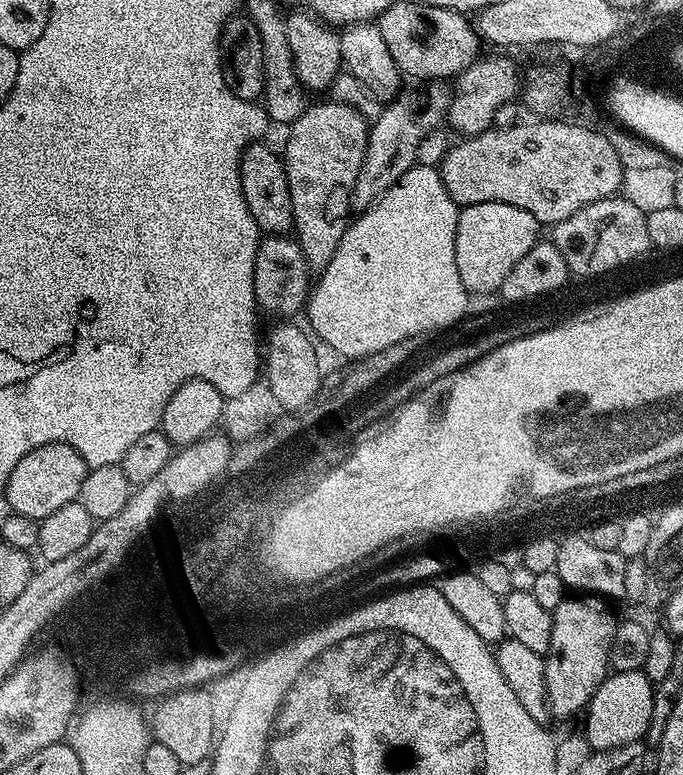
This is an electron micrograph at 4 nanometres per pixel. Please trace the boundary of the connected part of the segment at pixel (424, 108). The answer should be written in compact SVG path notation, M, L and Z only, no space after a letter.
M432 82L427 85L428 93L424 104L416 92L401 91L395 98L387 101L380 112L380 117L371 121L368 129L368 145L362 158L362 170L358 170L358 182L354 182L352 208L363 210L370 207L402 174L416 167L420 152L420 143L431 134L432 128L445 123L448 115L448 103L452 100L449 85L444 82Z

